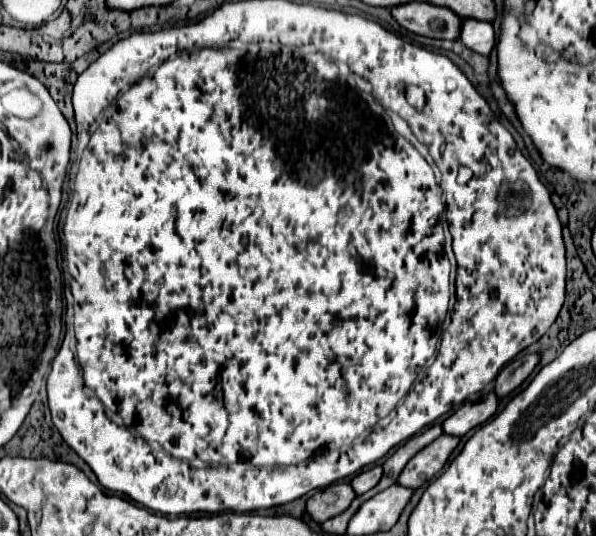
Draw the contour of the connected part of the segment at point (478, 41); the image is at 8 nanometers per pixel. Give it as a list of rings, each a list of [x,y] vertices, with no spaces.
[[[467,18],[461,24],[461,34],[459,34],[461,44],[465,44],[469,50],[479,52],[483,56],[487,56],[495,44],[495,30],[489,22],[481,22],[481,20],[473,20]]]

